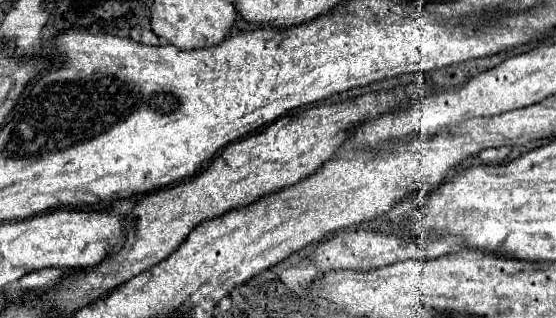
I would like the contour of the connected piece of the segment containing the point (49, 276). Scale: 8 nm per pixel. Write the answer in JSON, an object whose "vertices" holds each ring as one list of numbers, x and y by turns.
{"vertices":[[38,269,38,271,24,275,20,279,20,285,22,289,30,289,30,291,46,289,46,287,52,287,62,277,62,273,64,273,62,269]]}

